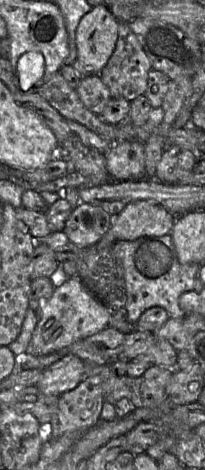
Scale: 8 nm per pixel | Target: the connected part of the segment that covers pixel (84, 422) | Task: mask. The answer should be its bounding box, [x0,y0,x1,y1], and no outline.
[50,376,104,437]

